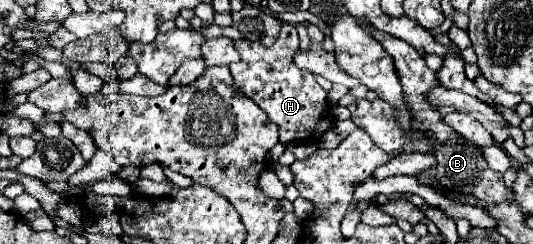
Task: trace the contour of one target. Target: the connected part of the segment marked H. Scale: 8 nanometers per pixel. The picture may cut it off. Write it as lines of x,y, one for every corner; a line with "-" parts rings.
283,24
281,34
273,46
239,40
237,50
241,52
241,60
229,66
235,86
245,96
249,96
269,116
271,122
279,126
279,140
283,144
319,140
333,126
333,114
325,90
317,84
309,70
301,70
293,64
297,48
299,36
295,26

